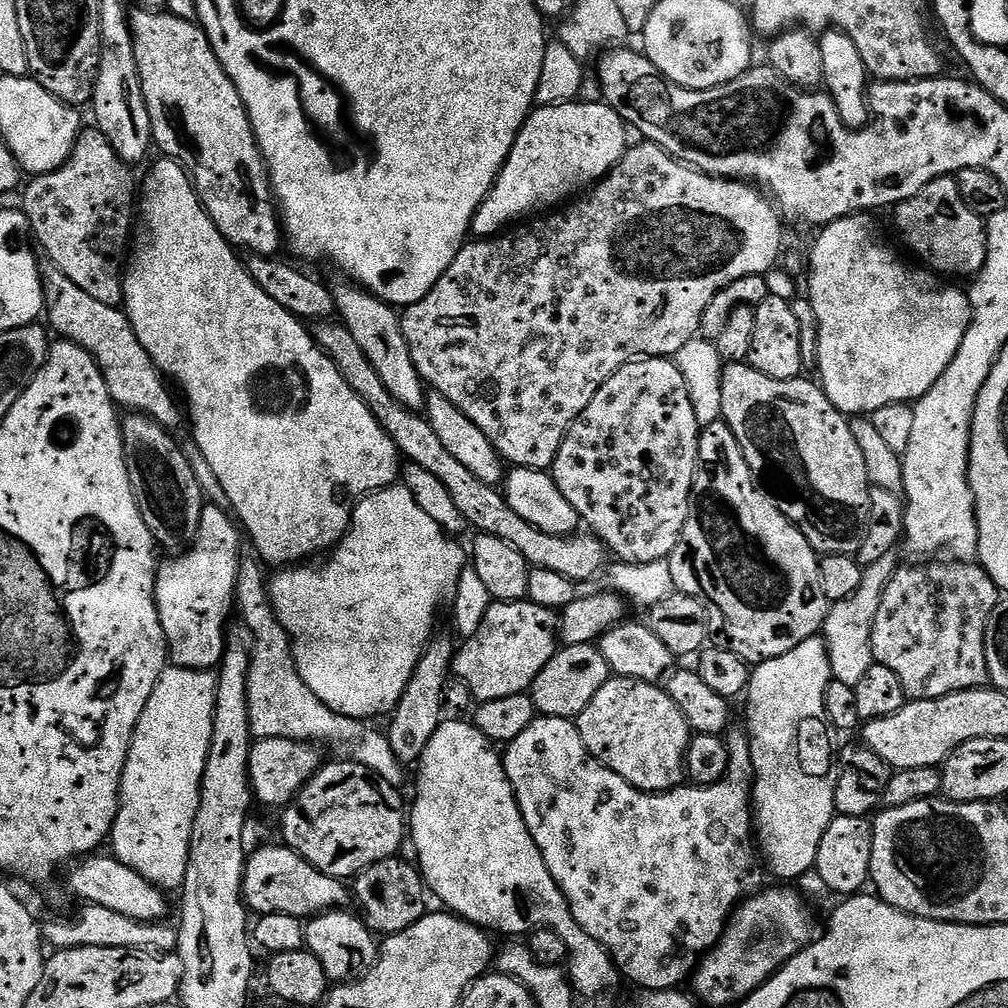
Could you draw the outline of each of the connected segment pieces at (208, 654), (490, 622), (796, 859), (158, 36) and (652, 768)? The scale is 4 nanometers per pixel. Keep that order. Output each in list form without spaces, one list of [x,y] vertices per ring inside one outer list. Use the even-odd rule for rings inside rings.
[[[212,502],[205,503],[198,534],[190,547],[156,569],[156,609],[166,634],[168,655],[178,668],[212,670],[224,656],[224,623],[234,608],[242,539],[237,521],[225,512]]]
[[[528,599],[502,600],[492,602],[482,618],[478,630],[467,637],[456,649],[456,657],[452,659],[454,676],[469,688],[473,701],[483,702],[494,698],[510,698],[519,692],[527,693],[532,687],[534,678],[554,658],[558,650],[558,616],[553,609],[531,604]]]
[[[812,636],[794,646],[794,650],[755,665],[750,672],[746,693],[746,731],[752,751],[752,765],[756,771],[756,783],[752,785],[754,836],[767,871],[771,875],[773,872],[781,876],[784,882],[796,882],[800,876],[815,869],[822,834],[826,834],[826,826],[830,826],[832,817],[837,815],[838,744],[832,741],[834,729],[826,718],[824,701],[826,686],[832,679],[828,645],[820,636]]]
[[[137,7],[135,11],[131,13],[130,23],[132,25],[134,58],[138,66],[142,94],[146,98],[146,110],[150,114],[150,126],[152,127],[152,138],[155,147],[157,149],[160,147],[161,150],[164,151],[161,153],[163,153],[167,159],[175,160],[176,163],[184,167],[185,172],[188,173],[188,177],[192,180],[192,187],[196,189],[196,197],[200,199],[200,205],[208,211],[208,216],[214,222],[214,226],[221,232],[229,244],[235,246],[237,249],[245,248],[245,253],[253,256],[275,257],[277,253],[279,253],[276,251],[279,250],[280,244],[282,248],[286,237],[280,222],[278,205],[268,183],[268,170],[264,166],[264,155],[260,152],[260,147],[256,145],[256,135],[252,129],[252,123],[248,117],[246,106],[242,102],[242,98],[238,94],[234,82],[230,82],[226,70],[222,70],[222,66],[210,46],[208,35],[205,34],[199,23],[190,20],[179,20],[177,16],[172,15],[172,13],[167,10],[149,10],[147,8]]]
[[[610,678],[578,717],[586,750],[639,792],[671,792],[685,783],[684,755],[694,733],[660,684]]]

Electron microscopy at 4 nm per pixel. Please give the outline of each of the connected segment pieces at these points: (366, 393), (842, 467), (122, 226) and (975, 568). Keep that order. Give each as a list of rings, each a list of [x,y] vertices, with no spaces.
[[[317,323],[311,329],[311,334],[317,346],[328,353],[334,366],[342,374],[342,378],[359,394],[362,402],[366,402],[370,414],[374,414],[378,426],[382,426],[382,430],[386,430],[386,434],[394,442],[396,451],[400,453],[401,457],[405,461],[422,466],[422,470],[434,474],[434,478],[438,478],[442,482],[442,486],[446,486],[446,490],[450,490],[450,494],[454,498],[454,506],[458,506],[458,510],[462,510],[465,525],[472,527],[473,524],[477,528],[475,530],[477,533],[502,538],[502,542],[510,542],[510,546],[514,546],[514,550],[518,550],[518,554],[522,554],[528,559],[531,567],[554,570],[555,573],[562,574],[574,581],[594,579],[603,573],[606,567],[606,559],[604,560],[606,549],[597,536],[591,534],[551,536],[530,526],[530,522],[526,522],[526,518],[518,518],[518,514],[514,514],[508,501],[493,485],[474,478],[474,474],[470,474],[470,470],[466,470],[466,466],[462,466],[462,462],[456,461],[450,455],[450,450],[446,450],[446,446],[442,446],[438,434],[434,434],[434,426],[430,426],[427,415],[402,406],[402,402],[398,402],[394,398],[394,394],[390,394],[390,390],[386,390],[382,378],[378,378],[374,366],[370,366],[370,358],[366,358],[362,346],[358,346],[354,334],[350,334],[350,330],[345,328],[343,323]]]
[[[745,362],[743,364],[725,364],[722,374],[722,419],[734,430],[734,438],[738,438],[738,446],[742,446],[746,462],[750,470],[761,481],[777,480],[776,488],[780,492],[771,493],[772,501],[782,510],[782,514],[794,525],[807,540],[812,543],[817,553],[825,556],[856,556],[862,546],[862,538],[868,521],[868,490],[869,482],[866,474],[866,462],[862,459],[862,450],[858,450],[858,442],[854,442],[854,434],[849,417],[840,412],[830,402],[819,383],[797,378],[794,380],[775,380]]]
[[[95,126],[85,127],[81,131],[80,137],[76,140],[74,150],[70,154],[70,158],[64,165],[58,170],[53,172],[47,172],[41,176],[31,177],[27,181],[24,192],[24,205],[22,205],[22,211],[24,217],[28,219],[28,226],[31,235],[36,235],[38,243],[44,247],[44,252],[48,255],[47,259],[58,270],[62,270],[62,274],[66,274],[66,278],[70,278],[70,282],[74,282],[74,286],[78,286],[82,290],[86,290],[86,294],[90,294],[90,298],[95,298],[97,302],[106,302],[106,306],[114,306],[120,308],[124,302],[124,270],[126,264],[126,253],[130,248],[130,241],[134,236],[134,217],[138,212],[138,180],[132,177],[133,169],[129,165],[124,163],[124,159],[117,154],[114,150],[114,146],[106,138],[106,134],[102,134],[99,128]]]
[[[916,562],[913,568],[901,566],[890,578],[882,594],[878,618],[874,618],[872,659],[890,666],[902,682],[909,701],[933,700],[946,694],[982,688],[989,683],[986,666],[986,626],[1002,593],[986,569],[976,562]]]

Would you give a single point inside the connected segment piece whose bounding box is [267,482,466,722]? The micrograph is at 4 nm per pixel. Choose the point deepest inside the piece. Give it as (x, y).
(358, 624)

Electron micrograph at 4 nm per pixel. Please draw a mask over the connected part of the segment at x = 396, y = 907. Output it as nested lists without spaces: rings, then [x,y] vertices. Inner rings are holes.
[[[399,855],[370,866],[354,880],[354,904],[360,907],[359,915],[373,933],[381,937],[393,936],[422,919],[426,915],[424,896],[426,897],[426,885],[419,867]]]

